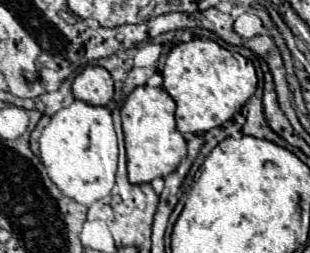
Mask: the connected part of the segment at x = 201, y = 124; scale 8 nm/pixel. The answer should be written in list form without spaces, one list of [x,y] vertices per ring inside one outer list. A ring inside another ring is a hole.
[[[193,38],[191,42],[177,44],[165,58],[161,70],[163,88],[175,100],[175,120],[179,132],[209,132],[211,128],[223,126],[233,118],[235,112],[255,94],[257,76],[253,62],[243,58],[239,52],[231,52],[209,38]]]

